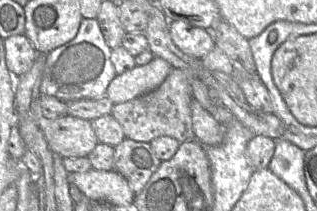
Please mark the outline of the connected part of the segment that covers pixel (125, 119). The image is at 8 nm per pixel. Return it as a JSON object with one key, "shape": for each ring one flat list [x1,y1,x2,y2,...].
{"shape":[[179,68,172,69,165,81,155,90,138,98,114,104,110,115,121,125,127,139,150,143,157,137,168,136,180,143,192,141,195,139,190,108,193,98,224,127,236,119,225,106,217,106,211,101,208,87,202,81,192,81,192,72]]}

